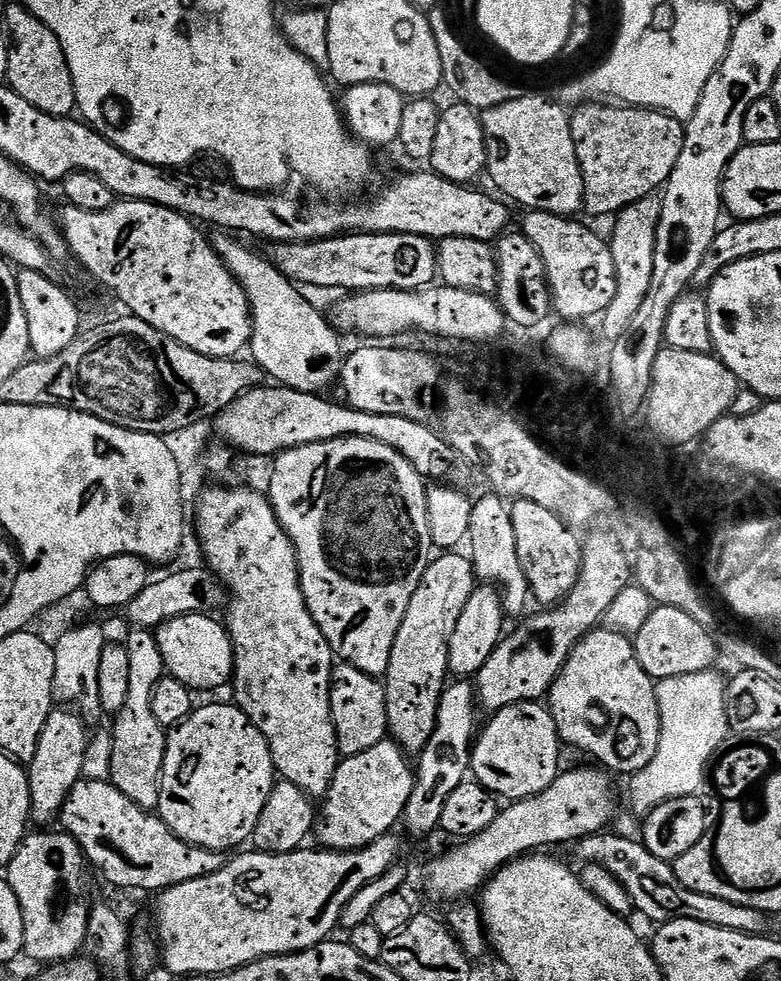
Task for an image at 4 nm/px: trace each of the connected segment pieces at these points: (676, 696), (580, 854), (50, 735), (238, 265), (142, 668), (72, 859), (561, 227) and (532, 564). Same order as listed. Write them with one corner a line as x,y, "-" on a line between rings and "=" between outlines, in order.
716,670
661,680
656,684
656,697
660,711
658,754
654,754
650,766
646,766
641,772
637,772
631,777
632,785
628,788
629,794
632,795
633,809
631,808
631,811
640,818
649,816
664,802
670,802
674,798
697,795
703,784
705,787
706,769
712,755
718,750
718,746
722,746
722,742
729,739
730,736
726,680
725,677
720,677
=
615,830
596,832
593,836
582,838
575,845
576,856
584,864
602,866
626,890
632,900
632,907
648,920
656,920
657,925
669,920
693,920
706,922
706,926
718,926
722,930
744,932
747,936
758,936
765,931
765,913
750,906
738,906
726,902
726,898
710,898
710,894
698,894
688,888
687,883
676,877
671,863
662,858
654,858
650,850
639,839
631,840
=
64,706
57,707
46,718
46,726
38,738
38,750
34,750
34,758
26,766
32,807
30,820
33,825
55,825
70,790
82,778
83,758
90,737
89,730
84,727
84,717
=
220,234
214,240
216,253
224,260
225,266
230,274
236,276
236,281
244,288
246,298
252,307
252,339
250,341
250,356
257,366
264,372
265,377
272,376
277,385
285,388
293,388
299,392
315,392
317,394
327,393
332,383
339,381
346,359
346,348
340,345
341,333
332,327
329,317
324,316
303,296
297,285
293,284
268,261
267,255
255,252
244,244
239,244
239,239
228,234
=
132,630
126,639
126,647
130,654
130,690
126,694
126,706
115,713
116,725
110,728
113,738
110,783
140,808
156,810
160,807
160,775
168,738
158,718
154,718
152,699
154,686
158,686
166,669
162,650
158,650
158,642
151,631
=
36,830
36,833
33,831
25,835
24,843
16,851
6,869
8,885
18,898
24,919
23,955
29,956
32,960
44,960
45,965
70,960
81,955
84,940
88,937
88,909
90,907
88,892
84,889
84,879
87,878
89,872
84,859
84,851
78,846
75,838
69,836
67,832
52,831
56,830
=
531,210
523,215
523,234
538,246
538,254
542,254
542,262
546,262
555,315
560,315
559,319
564,322
588,322
584,320
599,317
613,301
618,285
609,241
579,224
576,218
=
516,500
510,507
514,538
517,539
518,560
523,572
527,574
531,595
542,606
554,606
576,588
581,572
583,543
573,529
536,502

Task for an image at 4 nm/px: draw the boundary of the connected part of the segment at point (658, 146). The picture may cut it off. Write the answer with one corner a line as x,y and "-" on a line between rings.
585,102
577,105
569,115
574,148
582,166
584,186
583,211
590,216
611,216
625,211
634,203
657,193
673,173
674,165
682,154
685,125
665,112
635,106

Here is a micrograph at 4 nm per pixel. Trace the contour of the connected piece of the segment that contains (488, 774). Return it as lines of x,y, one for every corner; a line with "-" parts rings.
540,702
515,704
506,706
489,720
492,721
485,728
483,725
474,740
470,772
476,783
508,802
542,794
562,771
562,741
551,712

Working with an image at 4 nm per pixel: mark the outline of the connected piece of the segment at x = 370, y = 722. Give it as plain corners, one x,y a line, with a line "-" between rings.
343,662
332,669
330,682
330,714
336,731
336,745
341,757
362,754
370,746
378,746
388,735
386,690
377,677

